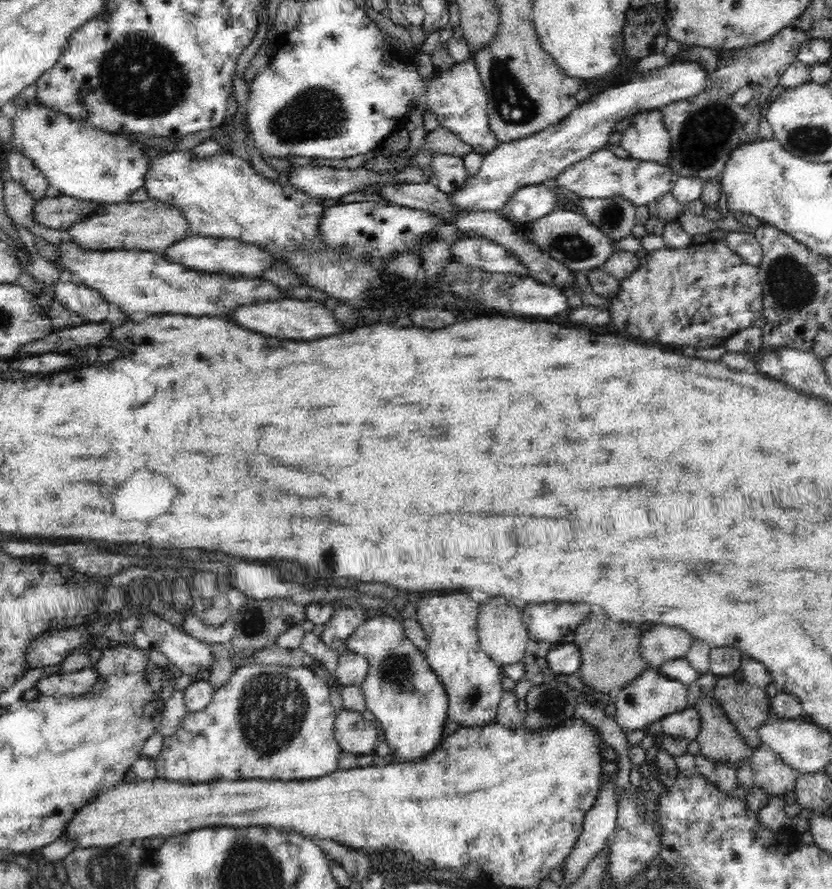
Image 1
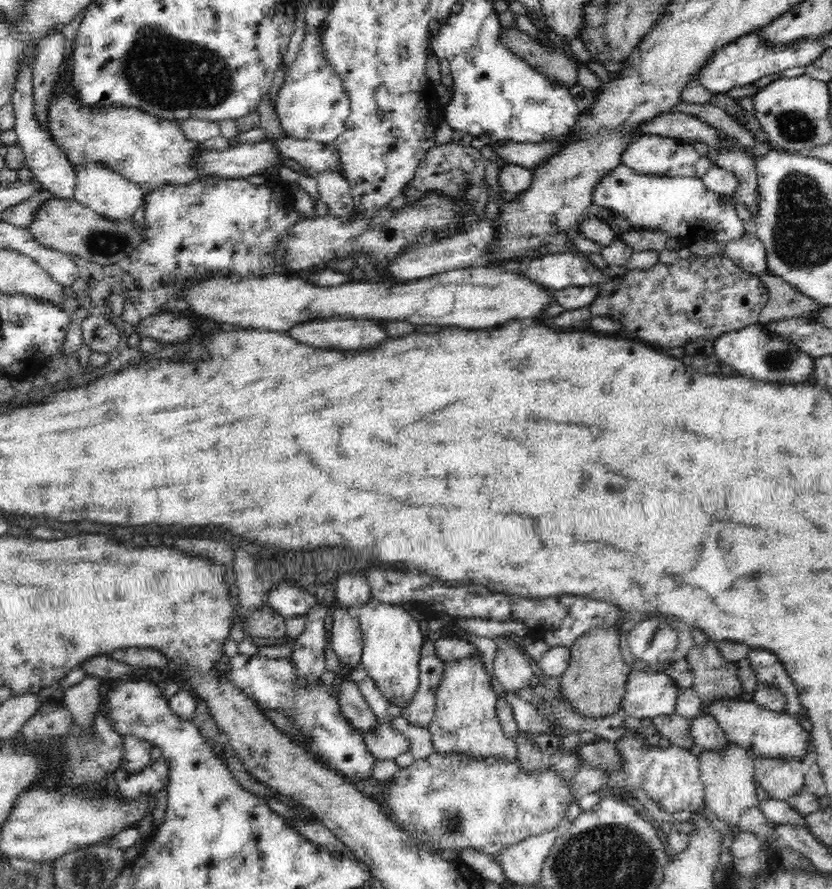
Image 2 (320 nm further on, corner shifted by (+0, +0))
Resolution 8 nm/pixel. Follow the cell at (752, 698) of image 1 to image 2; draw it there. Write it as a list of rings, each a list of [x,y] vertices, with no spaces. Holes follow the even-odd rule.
[[[715,641],[694,643],[685,659],[694,678],[691,687],[703,704],[740,698],[744,692],[737,663],[726,662]]]

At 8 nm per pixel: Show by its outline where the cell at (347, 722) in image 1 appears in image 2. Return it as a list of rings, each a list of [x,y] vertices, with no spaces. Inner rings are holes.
[[[380,721],[374,730],[362,732],[362,735],[368,752],[380,760],[394,760],[410,748],[408,737],[386,721]]]

